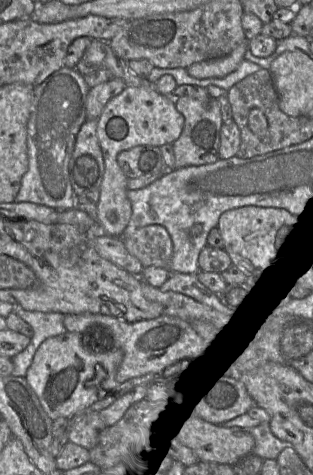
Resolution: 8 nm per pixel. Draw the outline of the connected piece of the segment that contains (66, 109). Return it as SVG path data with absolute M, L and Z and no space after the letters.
M62 67L32 89L27 128L28 170L22 177L16 203L35 203L56 210L77 208L78 196L70 181L69 164L76 136L88 119L86 101L89 89L84 77L69 67Z

